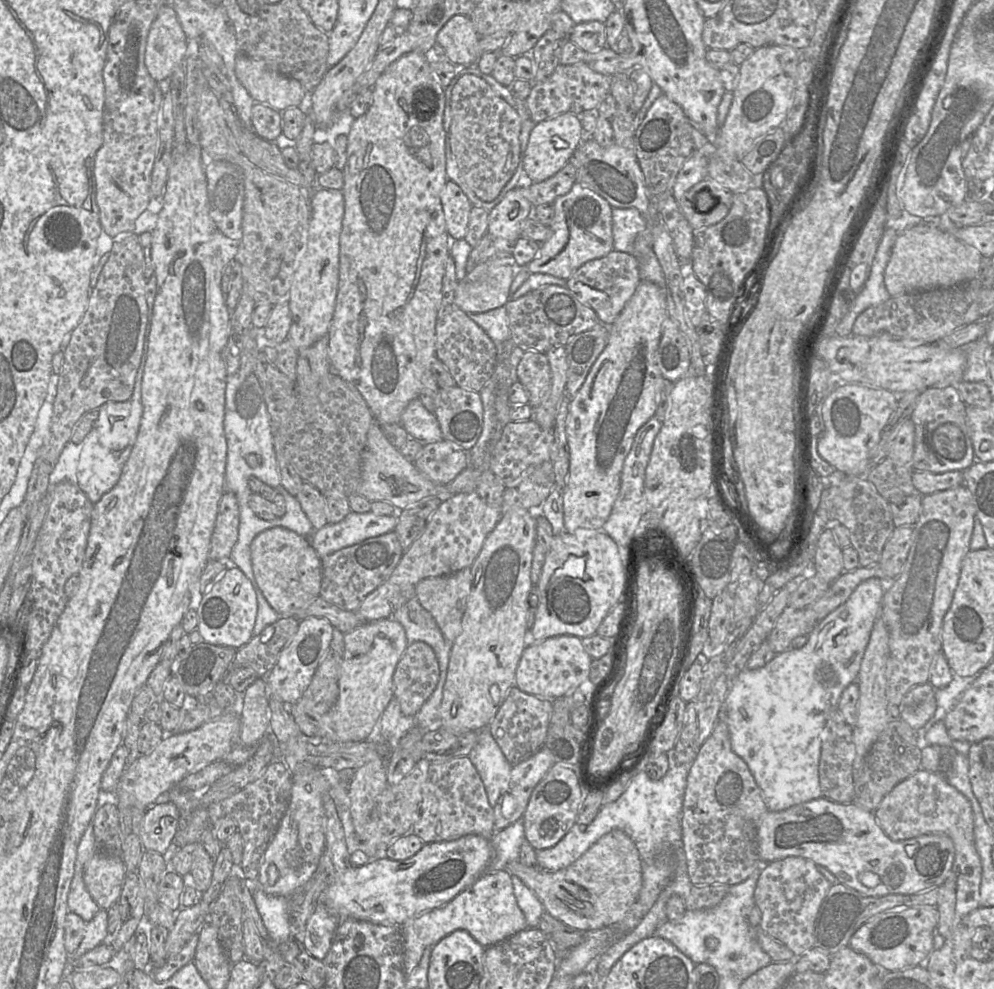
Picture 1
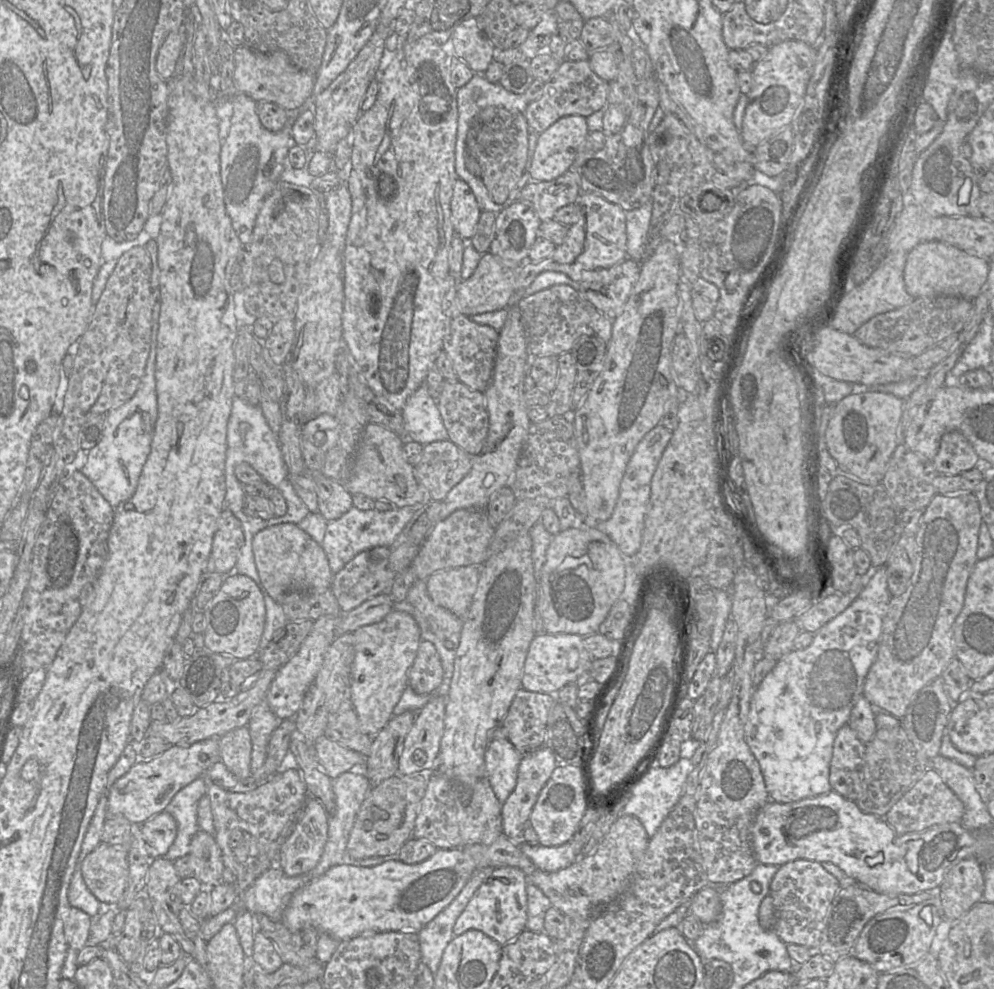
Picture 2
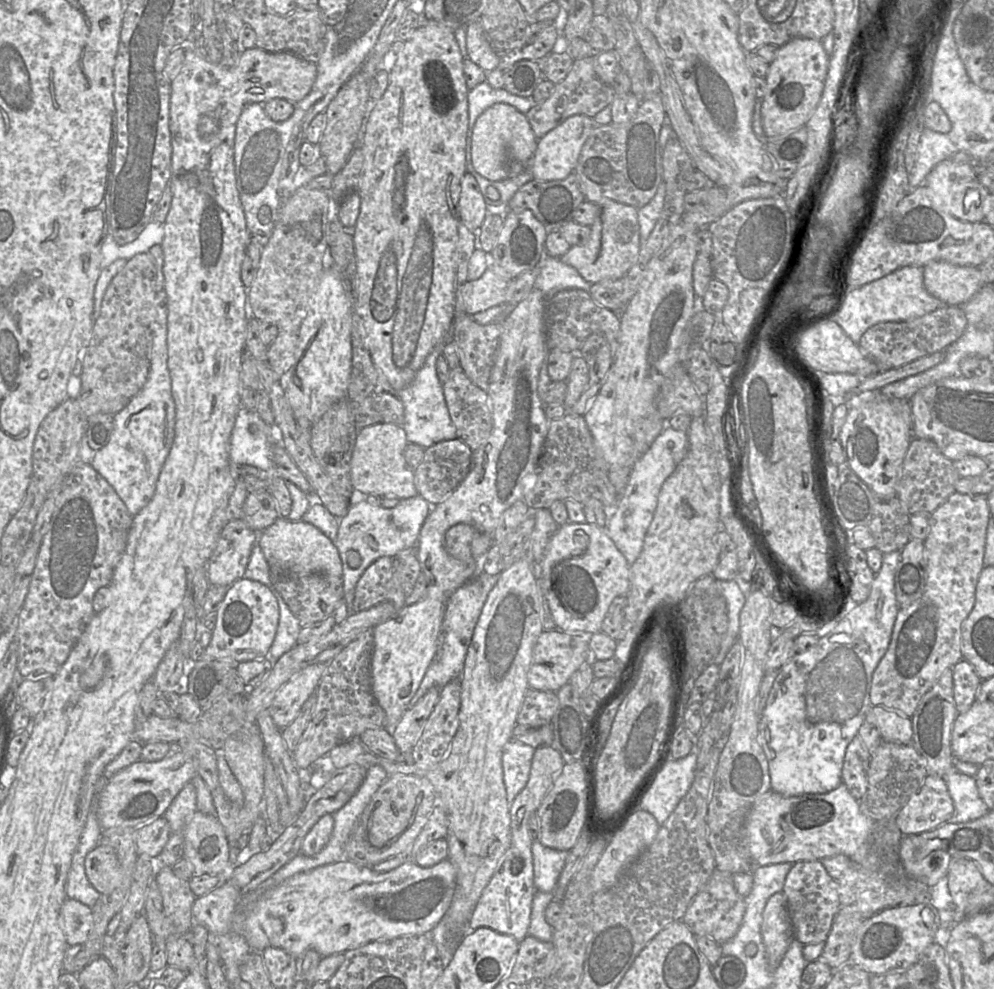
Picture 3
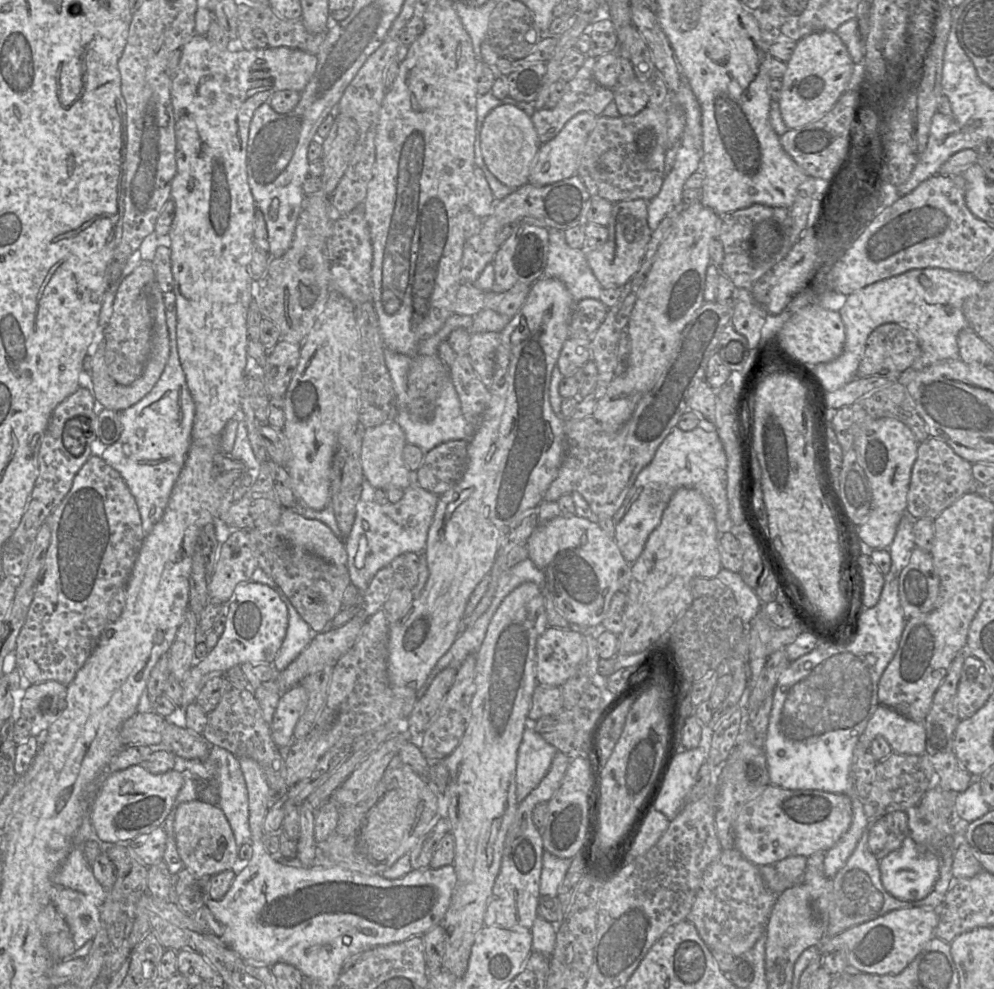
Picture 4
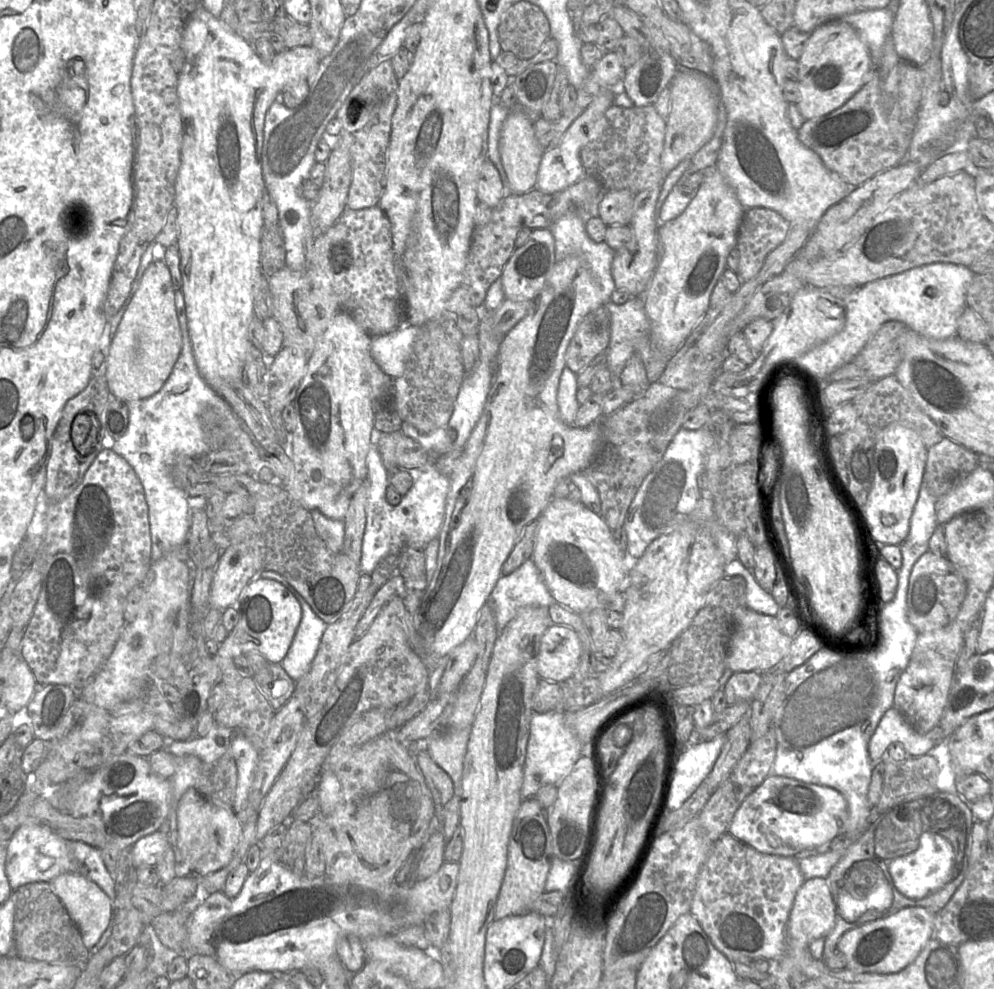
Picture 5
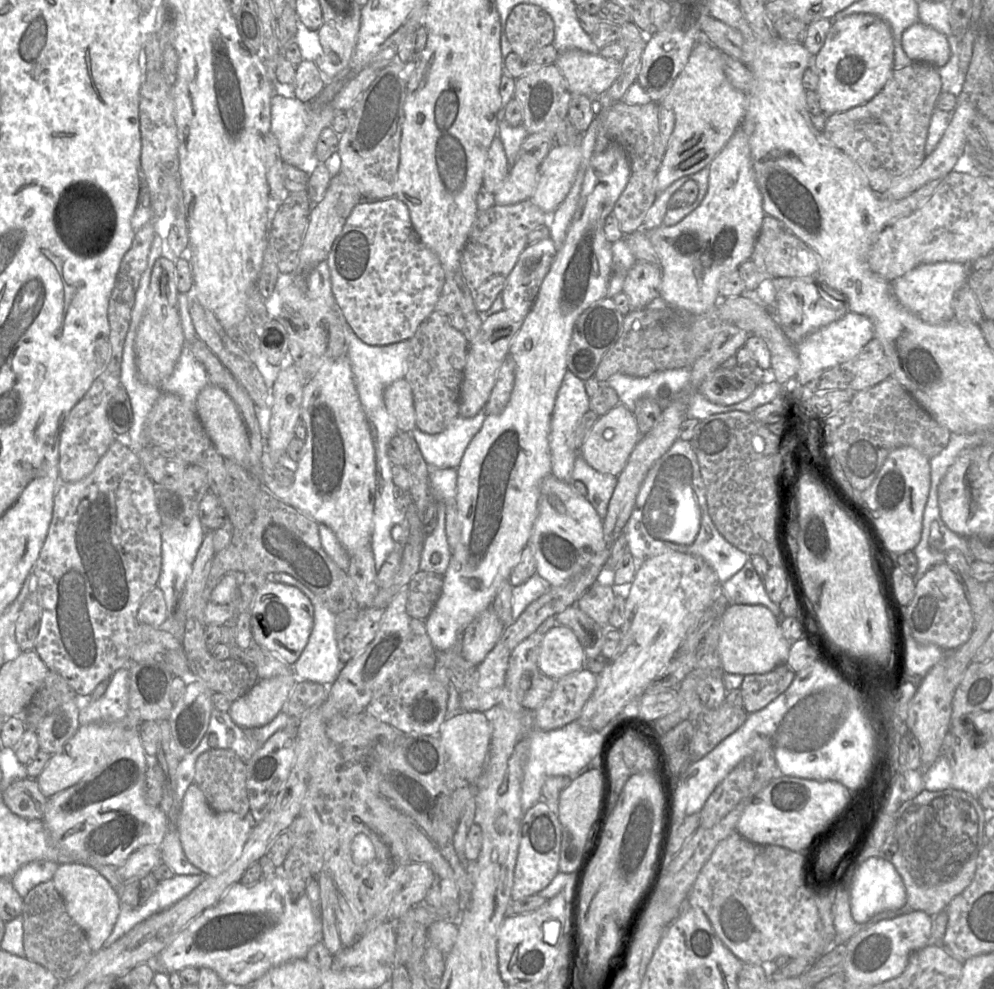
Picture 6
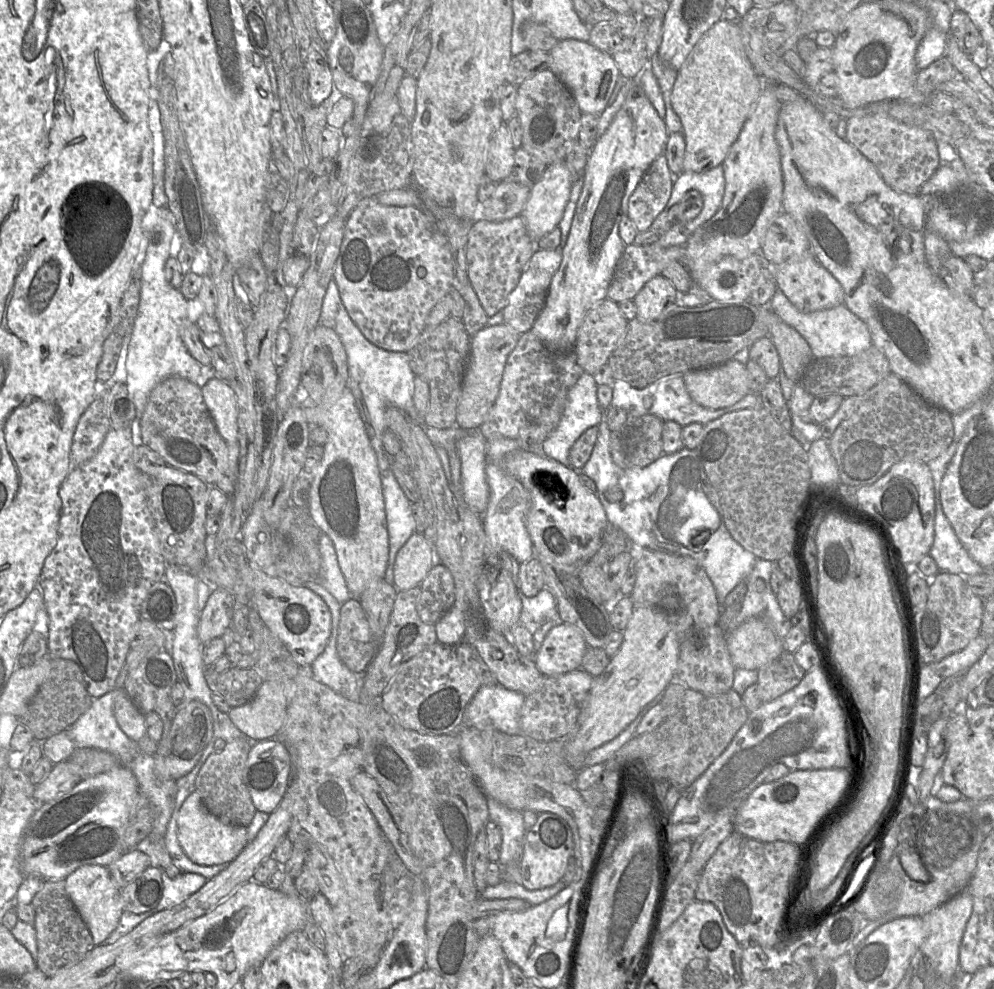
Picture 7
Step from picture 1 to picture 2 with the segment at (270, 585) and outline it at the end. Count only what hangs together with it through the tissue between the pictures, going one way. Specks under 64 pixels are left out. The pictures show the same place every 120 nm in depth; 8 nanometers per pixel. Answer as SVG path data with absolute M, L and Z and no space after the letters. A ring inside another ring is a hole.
M281 523L263 529L255 535L252 548L261 583L280 605L286 593L323 593L330 589L334 574L326 553L298 524Z

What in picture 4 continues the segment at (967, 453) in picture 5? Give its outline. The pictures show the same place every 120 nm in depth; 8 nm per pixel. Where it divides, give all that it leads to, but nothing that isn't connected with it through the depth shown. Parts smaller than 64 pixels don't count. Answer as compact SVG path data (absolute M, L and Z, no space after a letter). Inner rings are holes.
M930 437L918 445L907 494L906 514L915 519L934 520L976 485L972 475L972 463L958 456L944 441Z

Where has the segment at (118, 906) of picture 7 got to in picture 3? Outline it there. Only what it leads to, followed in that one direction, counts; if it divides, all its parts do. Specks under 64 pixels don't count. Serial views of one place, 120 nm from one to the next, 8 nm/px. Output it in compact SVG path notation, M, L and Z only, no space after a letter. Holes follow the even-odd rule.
M66 898L60 910L59 925L69 946L83 945L94 926L92 909L77 900Z

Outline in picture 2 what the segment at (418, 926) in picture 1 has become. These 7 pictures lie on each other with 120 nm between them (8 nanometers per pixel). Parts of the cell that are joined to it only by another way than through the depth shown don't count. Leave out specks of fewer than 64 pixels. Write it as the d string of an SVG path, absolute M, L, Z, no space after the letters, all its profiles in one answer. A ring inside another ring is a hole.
M512 866L497 867L473 894L453 927L454 936L468 930L478 930L495 940L501 946L515 940L524 930L527 922L527 878L524 872Z

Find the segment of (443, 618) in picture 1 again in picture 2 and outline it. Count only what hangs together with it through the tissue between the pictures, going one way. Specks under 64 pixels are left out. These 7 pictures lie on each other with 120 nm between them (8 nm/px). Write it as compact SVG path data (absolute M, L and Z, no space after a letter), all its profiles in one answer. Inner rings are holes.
M481 565L439 570L426 579L432 601L460 618L465 618L477 589Z

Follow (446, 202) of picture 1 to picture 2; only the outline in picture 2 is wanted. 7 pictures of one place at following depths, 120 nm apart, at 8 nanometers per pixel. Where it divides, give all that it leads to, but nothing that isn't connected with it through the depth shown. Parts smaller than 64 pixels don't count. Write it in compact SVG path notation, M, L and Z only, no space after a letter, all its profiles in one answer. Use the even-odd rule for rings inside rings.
M457 179L451 198L451 220L457 236L470 240L474 235L481 209L469 185Z

